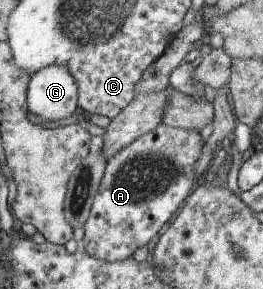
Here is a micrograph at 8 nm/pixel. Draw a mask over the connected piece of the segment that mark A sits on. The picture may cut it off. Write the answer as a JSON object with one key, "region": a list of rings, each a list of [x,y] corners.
{"region":[[[162,123],[107,161],[90,218],[84,225],[86,252],[100,260],[123,261],[159,235],[201,180],[195,173],[195,163],[203,153],[203,143],[199,130],[172,128]]]}

